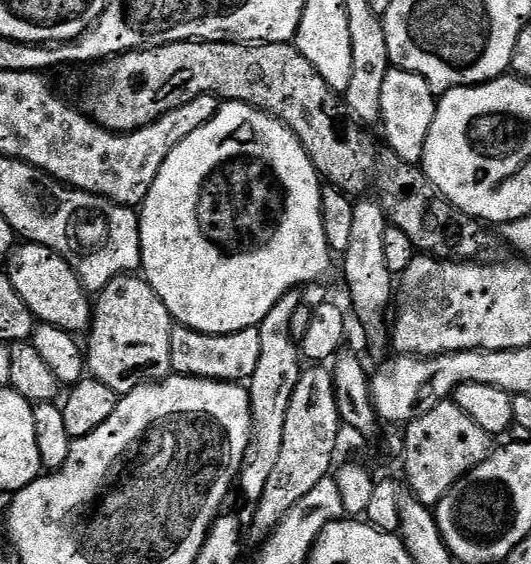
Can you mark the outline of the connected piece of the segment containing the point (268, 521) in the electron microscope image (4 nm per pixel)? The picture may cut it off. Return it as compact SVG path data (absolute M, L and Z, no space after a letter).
M312 365L301 370L298 385L294 385L294 397L290 397L290 409L286 409L282 453L278 453L278 461L266 480L266 487L262 489L260 500L246 527L249 544L263 544L290 508L306 493L310 493L318 481L329 478L334 467L332 454L336 451L340 431L342 424L331 370L324 365Z

